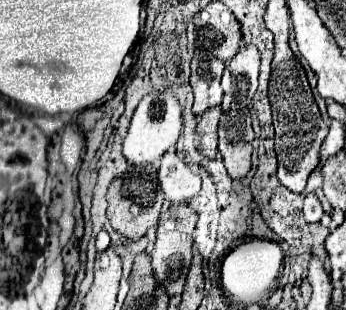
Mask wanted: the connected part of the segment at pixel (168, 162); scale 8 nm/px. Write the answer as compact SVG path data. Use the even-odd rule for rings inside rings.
M174 151L164 153L158 169L158 181L170 205L188 203L196 197L202 183L200 175L196 175Z

